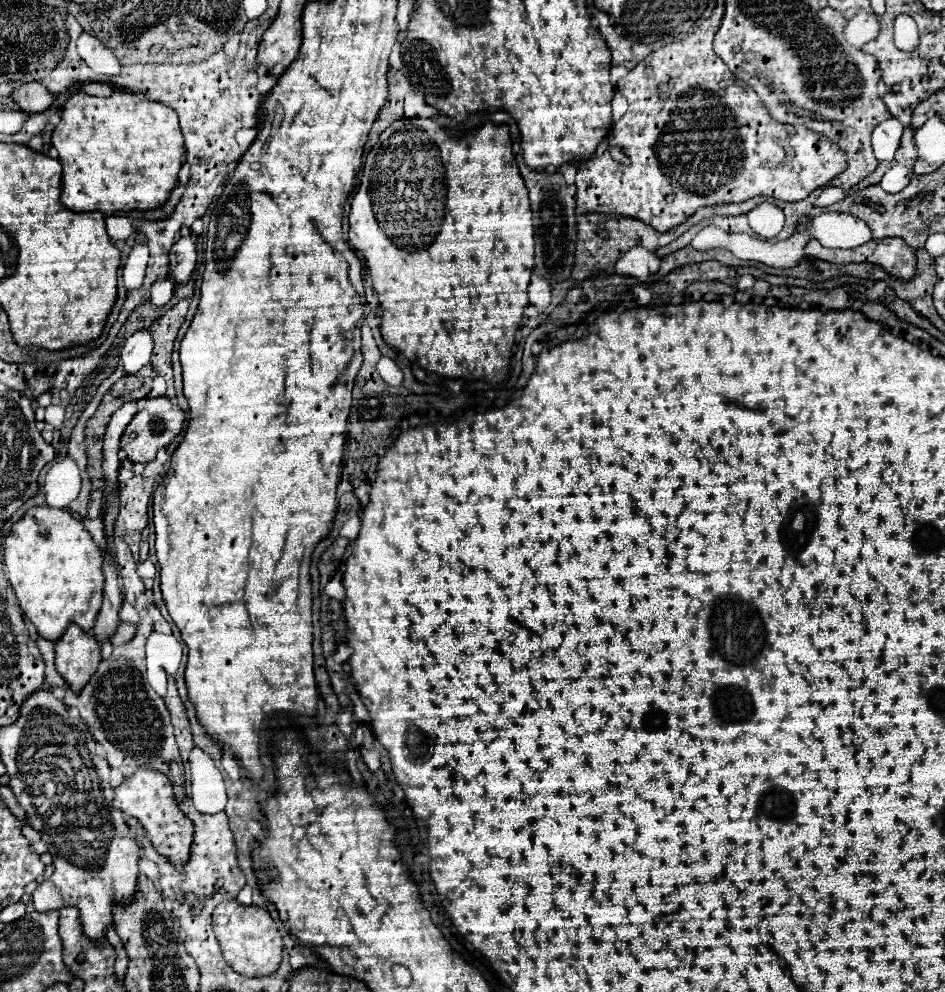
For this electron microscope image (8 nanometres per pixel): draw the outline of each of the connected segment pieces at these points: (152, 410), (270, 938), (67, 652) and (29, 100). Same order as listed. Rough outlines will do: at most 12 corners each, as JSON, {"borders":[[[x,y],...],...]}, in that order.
{"borders":[[[166,396],[148,398],[120,446],[148,464],[182,430],[184,412]],[[224,900],[212,926],[224,960],[266,976],[282,960],[270,912]],[[70,624],[56,668],[74,692],[102,660],[94,632]],[[26,82],[12,92],[22,112],[44,112],[52,94],[38,82]]]}

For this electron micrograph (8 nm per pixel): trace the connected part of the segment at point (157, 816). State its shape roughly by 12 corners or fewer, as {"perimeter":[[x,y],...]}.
{"perimeter":[[140,766],[112,806],[138,818],[150,842],[186,864],[192,822],[166,774]]}

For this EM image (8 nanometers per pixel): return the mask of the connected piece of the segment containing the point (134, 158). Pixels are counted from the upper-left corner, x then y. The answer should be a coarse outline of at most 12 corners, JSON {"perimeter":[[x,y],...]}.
{"perimeter":[[72,92],[52,146],[74,212],[150,210],[178,182],[172,108]]}

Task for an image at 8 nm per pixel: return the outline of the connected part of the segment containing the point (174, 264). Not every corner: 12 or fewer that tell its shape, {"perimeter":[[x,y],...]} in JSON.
{"perimeter":[[188,232],[170,250],[170,278],[190,280],[196,238]]}

